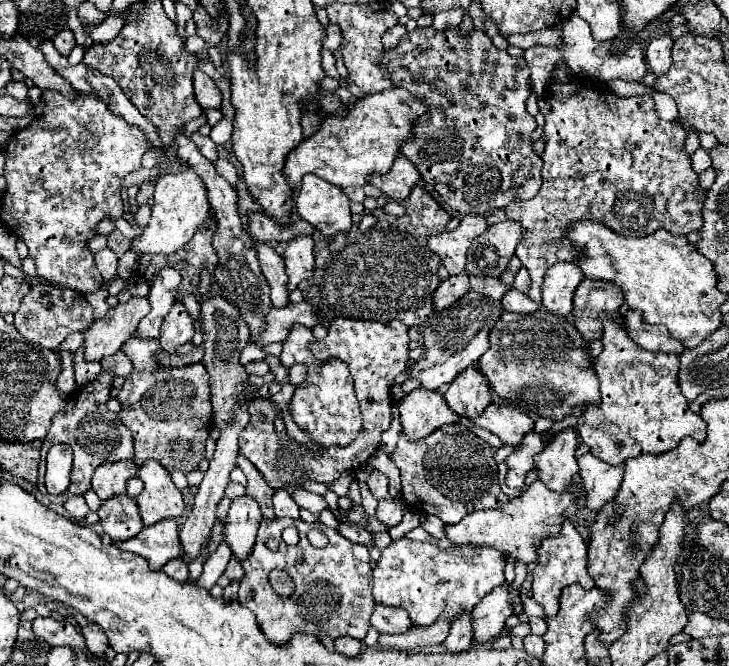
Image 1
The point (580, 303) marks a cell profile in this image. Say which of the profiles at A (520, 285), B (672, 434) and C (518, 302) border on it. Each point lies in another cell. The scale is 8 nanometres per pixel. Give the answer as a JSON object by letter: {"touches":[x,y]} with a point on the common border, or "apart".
{"A":"apart","B":{"touches":[612,319]},"C":"apart"}

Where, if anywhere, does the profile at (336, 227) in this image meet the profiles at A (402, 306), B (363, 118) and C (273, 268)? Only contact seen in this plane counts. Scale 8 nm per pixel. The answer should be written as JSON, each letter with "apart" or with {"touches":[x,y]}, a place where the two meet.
{"A":{"touches":[335,235]},"B":{"touches":[317,176]},"C":"apart"}

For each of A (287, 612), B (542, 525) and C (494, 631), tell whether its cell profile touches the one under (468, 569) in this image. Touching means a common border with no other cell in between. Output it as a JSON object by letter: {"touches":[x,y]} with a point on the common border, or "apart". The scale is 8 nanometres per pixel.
{"A":{"touches":[371,588]},"B":{"touches":[482,547]},"C":{"touches":[485,595]}}

